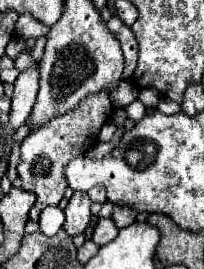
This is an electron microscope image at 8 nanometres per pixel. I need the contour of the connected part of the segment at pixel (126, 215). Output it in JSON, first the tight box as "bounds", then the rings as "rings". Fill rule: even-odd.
{"bounds":[112,205,136,229],"rings":[[[114,205],[114,213],[112,213],[112,221],[122,229],[126,225],[132,225],[136,221],[136,211],[130,207],[122,207],[122,205]]]}

